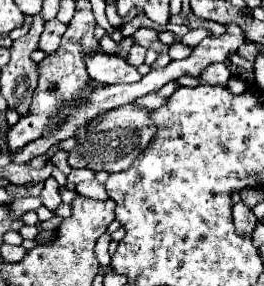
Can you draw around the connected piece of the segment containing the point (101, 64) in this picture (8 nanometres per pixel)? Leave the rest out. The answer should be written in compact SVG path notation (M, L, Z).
M95 52L85 58L87 74L99 84L131 84L141 80L141 74L135 66L127 64L123 58L107 56L105 52Z

